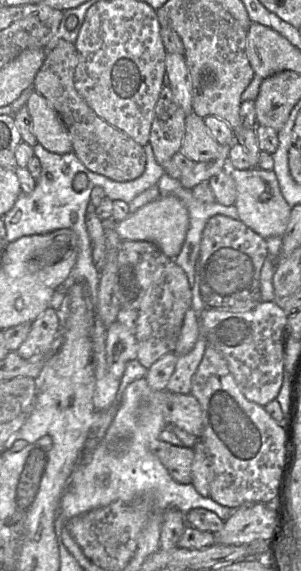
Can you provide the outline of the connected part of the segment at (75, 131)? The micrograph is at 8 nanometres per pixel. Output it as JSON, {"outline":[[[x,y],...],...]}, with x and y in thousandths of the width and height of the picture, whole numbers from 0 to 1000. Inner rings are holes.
{"outline":[[[196,70],[173,88],[156,89],[146,110],[120,130],[113,158],[140,166],[199,203],[233,238],[243,266],[289,296],[389,319],[458,312],[485,287],[475,256],[332,207],[259,165],[246,149],[256,112],[259,93],[249,77]]]}

